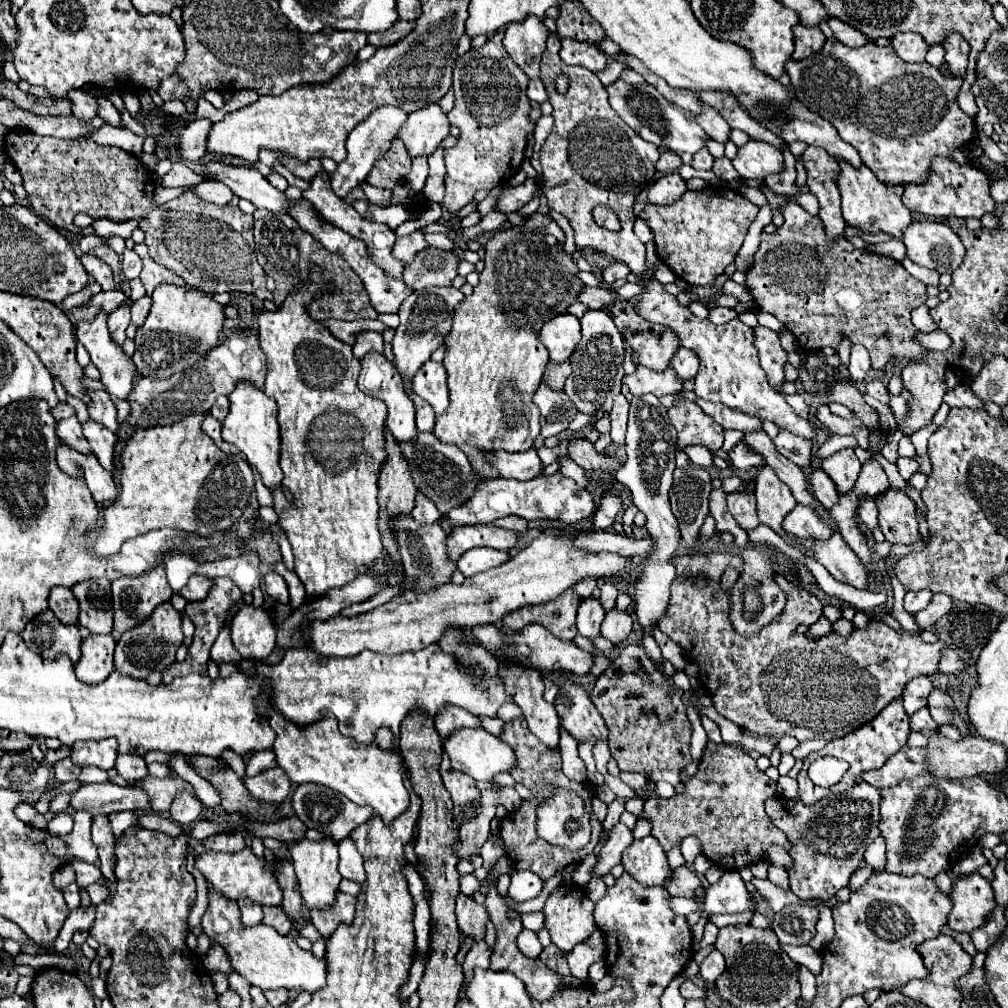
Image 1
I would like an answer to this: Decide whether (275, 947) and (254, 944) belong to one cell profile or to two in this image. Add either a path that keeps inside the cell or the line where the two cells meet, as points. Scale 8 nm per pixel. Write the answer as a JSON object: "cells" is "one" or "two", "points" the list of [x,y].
{"cells":"one","points":[[263,950]]}

